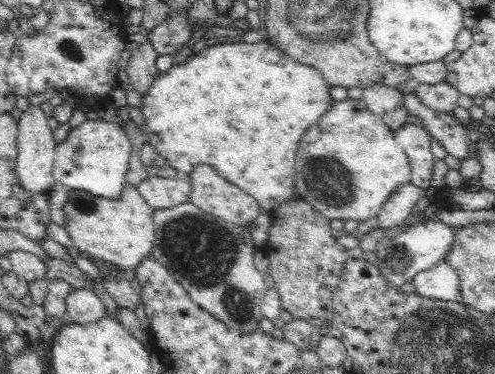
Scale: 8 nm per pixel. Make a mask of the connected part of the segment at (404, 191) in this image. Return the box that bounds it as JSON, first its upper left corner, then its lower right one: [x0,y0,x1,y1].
[378,181,425,229]

